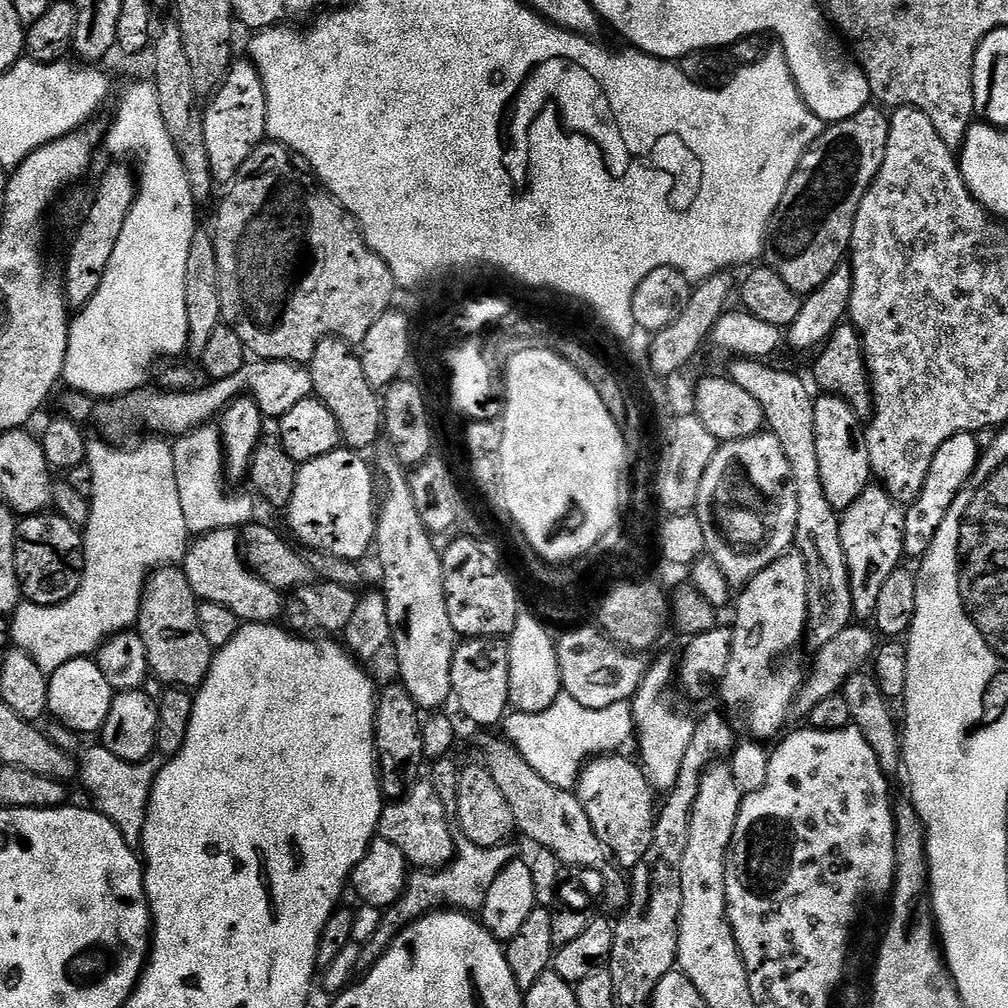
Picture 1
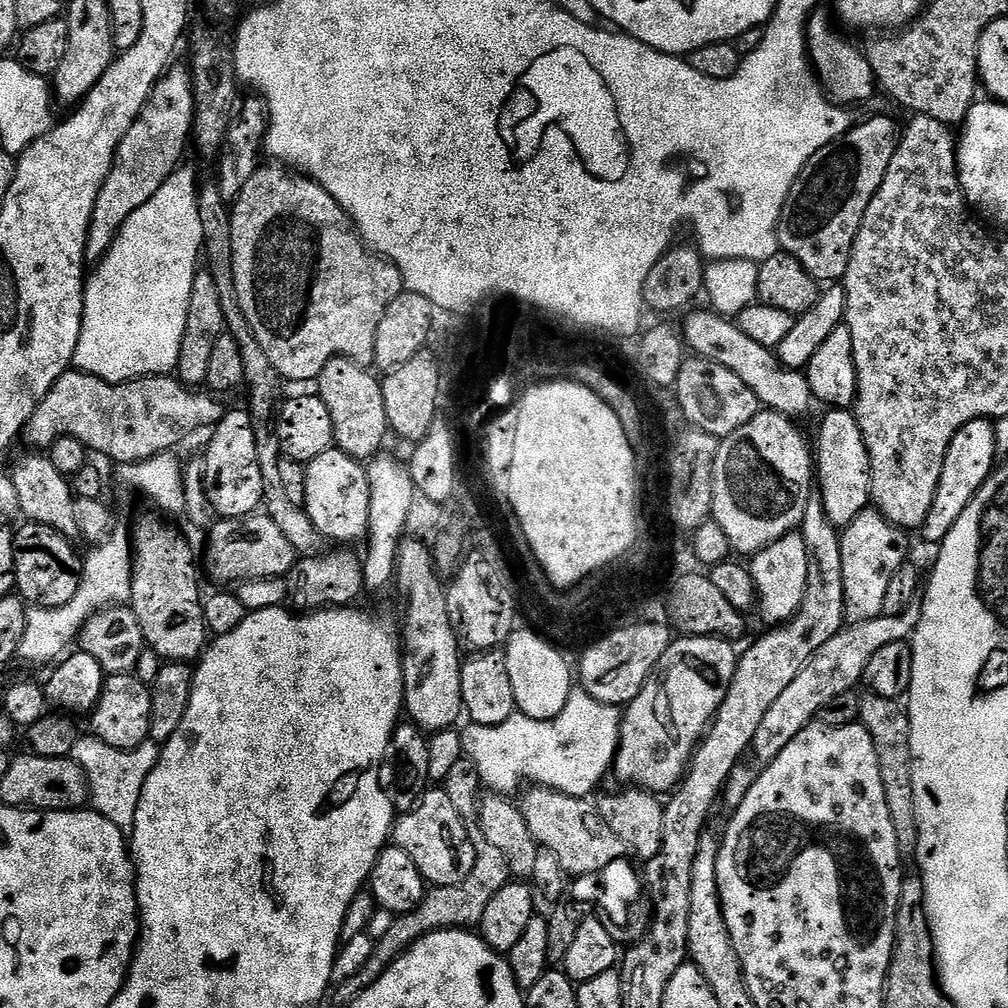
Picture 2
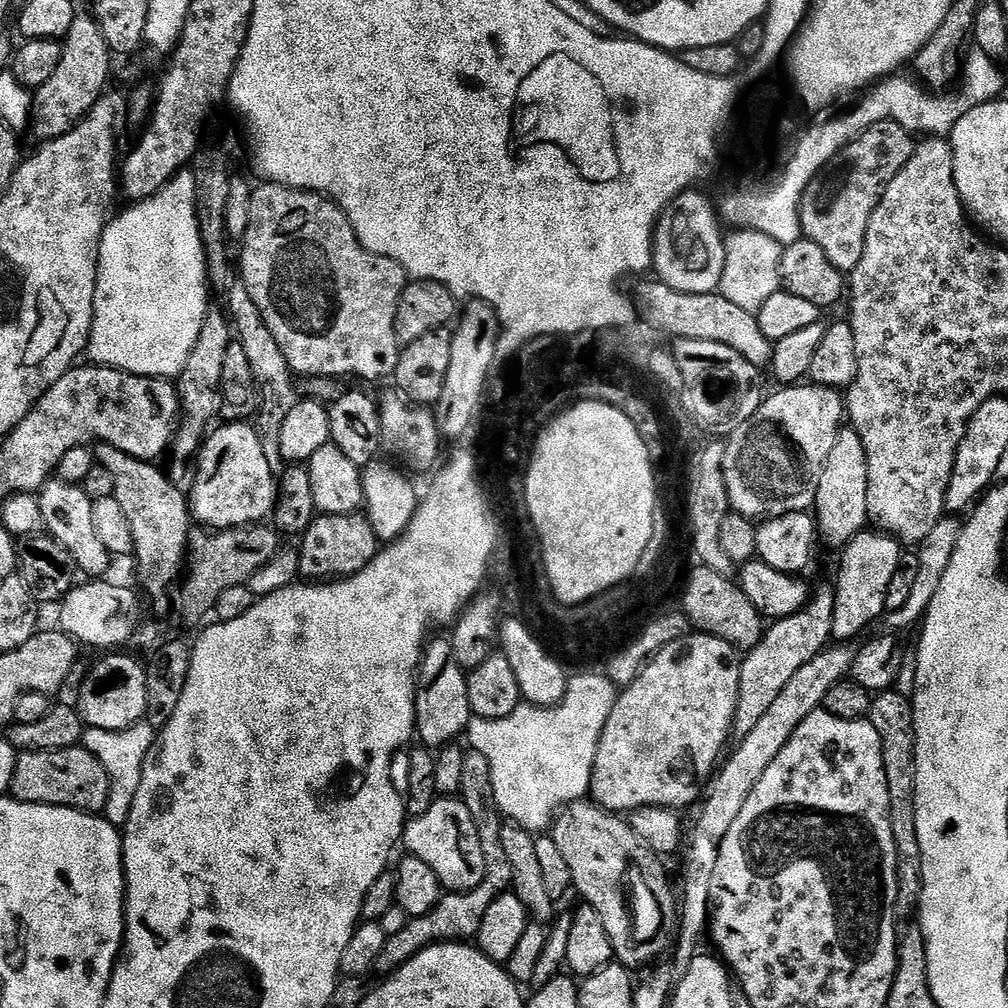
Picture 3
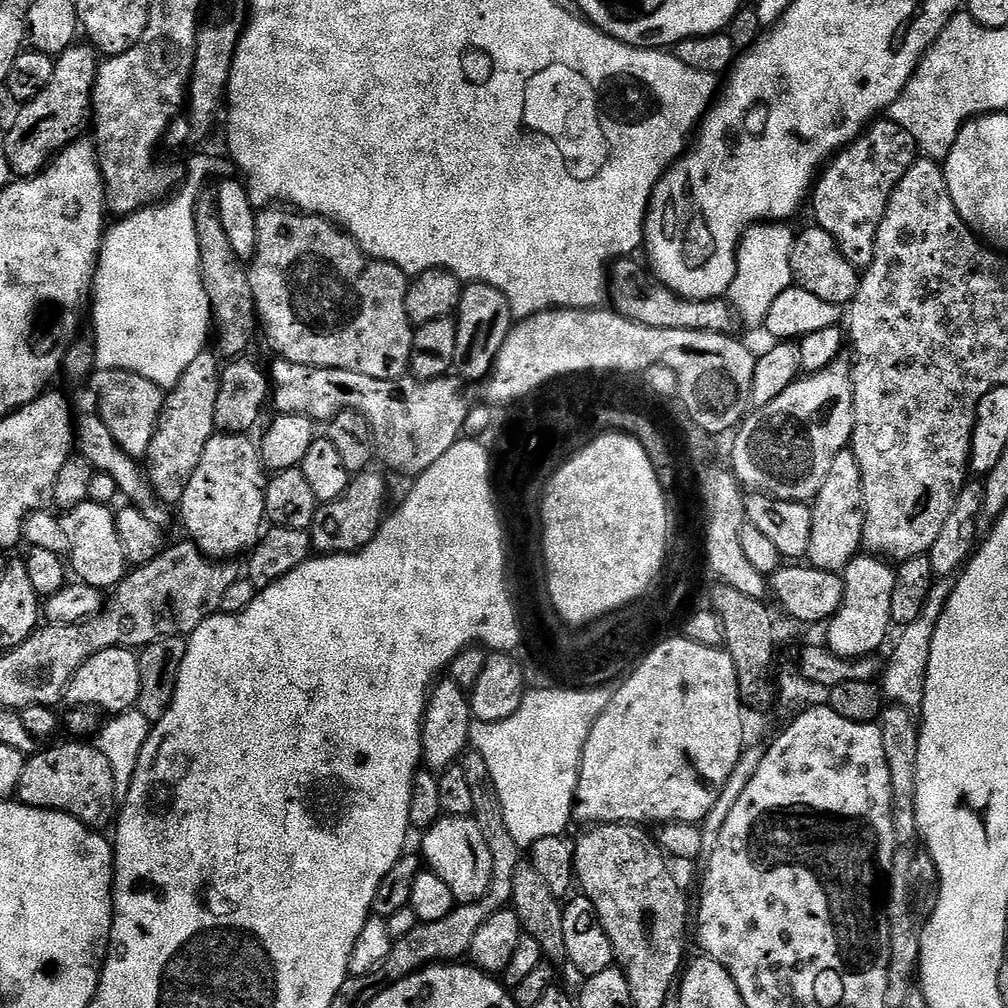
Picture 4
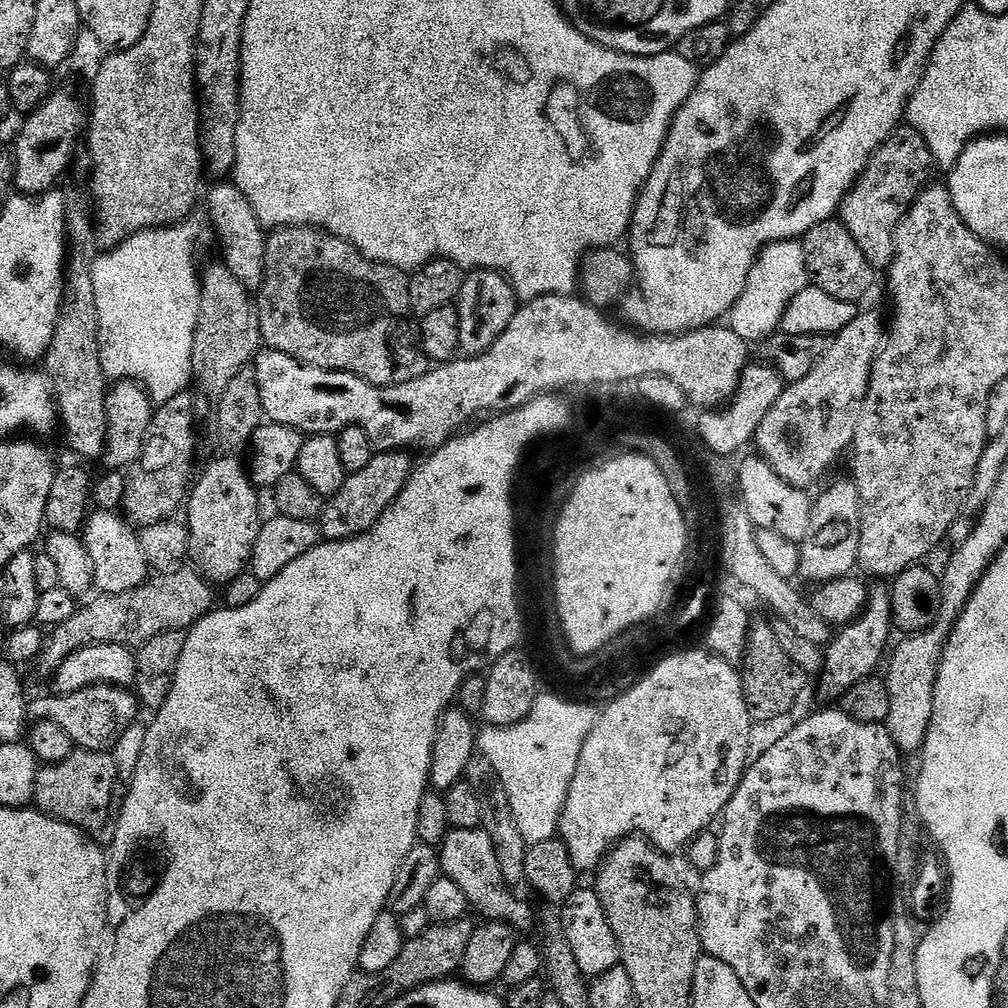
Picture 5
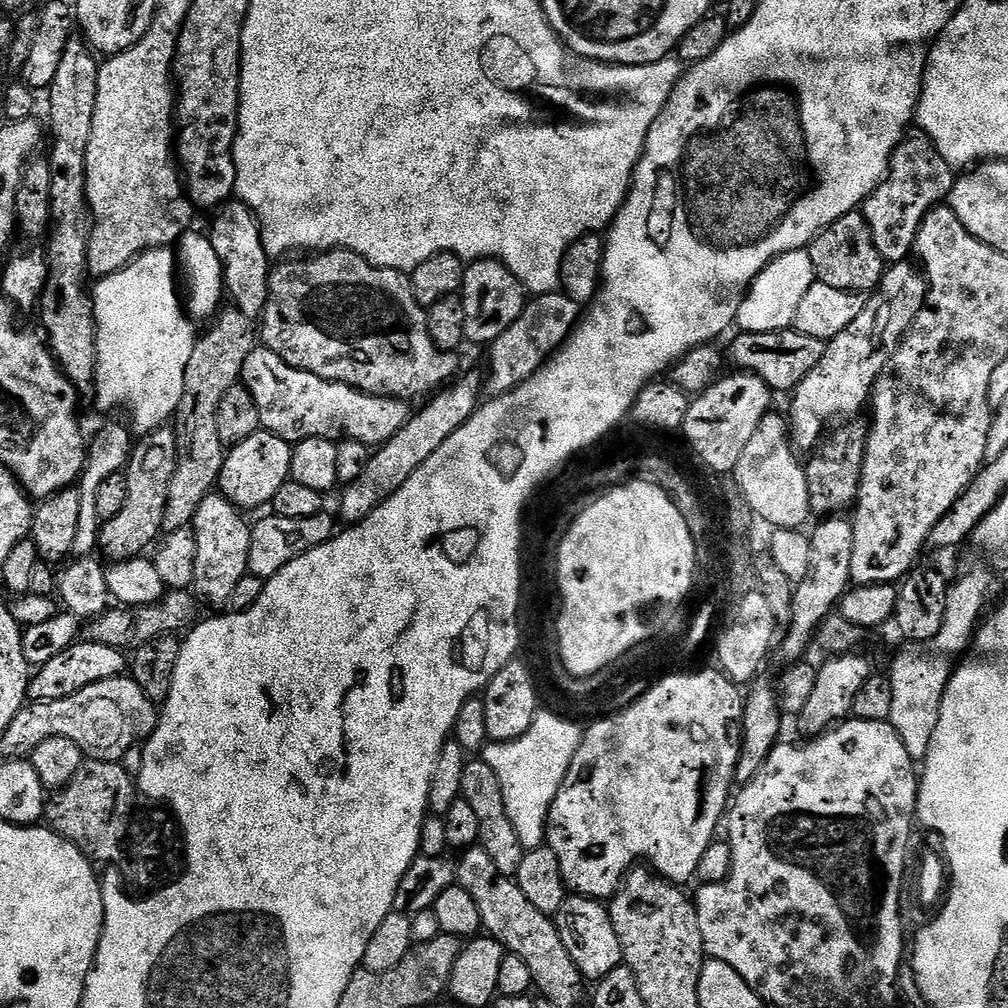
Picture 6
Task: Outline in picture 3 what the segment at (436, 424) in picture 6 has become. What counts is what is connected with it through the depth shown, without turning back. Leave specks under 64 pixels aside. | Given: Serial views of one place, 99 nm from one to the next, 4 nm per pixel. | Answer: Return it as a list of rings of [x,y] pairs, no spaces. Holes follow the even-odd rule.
[[[351,512],[348,516],[317,514],[299,544],[300,576],[308,582],[331,582],[353,576],[366,567],[378,551],[374,528],[360,512]]]

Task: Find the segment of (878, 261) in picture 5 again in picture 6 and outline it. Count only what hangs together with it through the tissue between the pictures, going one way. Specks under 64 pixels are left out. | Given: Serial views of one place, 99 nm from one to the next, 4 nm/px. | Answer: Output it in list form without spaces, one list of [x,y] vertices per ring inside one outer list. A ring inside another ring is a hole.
[[[912,130],[905,135],[904,141],[896,147],[890,158],[888,175],[862,205],[862,215],[870,226],[870,234],[874,234],[874,246],[878,246],[878,254],[882,254],[882,258],[889,265],[905,263],[913,255],[918,230],[926,214],[930,214],[930,210],[941,207],[951,197],[957,179],[957,173],[948,165],[946,158],[938,154],[934,142],[925,132]]]

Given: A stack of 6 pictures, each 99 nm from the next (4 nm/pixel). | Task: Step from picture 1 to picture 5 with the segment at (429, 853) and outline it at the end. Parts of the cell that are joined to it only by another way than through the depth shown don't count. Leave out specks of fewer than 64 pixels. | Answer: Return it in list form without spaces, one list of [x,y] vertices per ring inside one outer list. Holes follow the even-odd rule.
[[[482,827],[474,830],[449,831],[448,837],[438,849],[440,853],[440,870],[442,875],[450,878],[450,882],[456,883],[462,894],[466,894],[469,909],[478,911],[484,915],[485,921],[500,920],[503,924],[510,925],[517,933],[533,931],[532,908],[524,900],[515,896],[513,889],[504,882],[502,866],[498,866],[498,854],[494,850],[494,842],[490,834]]]

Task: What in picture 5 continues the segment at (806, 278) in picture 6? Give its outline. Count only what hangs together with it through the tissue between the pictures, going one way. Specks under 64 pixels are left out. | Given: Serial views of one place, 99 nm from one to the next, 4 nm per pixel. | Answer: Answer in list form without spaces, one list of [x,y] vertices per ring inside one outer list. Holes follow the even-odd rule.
[[[796,240],[768,244],[757,256],[748,272],[743,292],[728,314],[728,326],[746,342],[764,340],[773,335],[781,322],[786,306],[809,281],[803,245]]]

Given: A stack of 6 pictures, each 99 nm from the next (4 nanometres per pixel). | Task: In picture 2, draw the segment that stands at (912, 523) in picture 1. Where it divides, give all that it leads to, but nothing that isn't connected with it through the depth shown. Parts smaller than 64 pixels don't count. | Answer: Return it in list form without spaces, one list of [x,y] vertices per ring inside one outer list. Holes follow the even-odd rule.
[[[991,420],[966,422],[950,442],[946,450],[946,462],[942,466],[942,478],[938,478],[938,490],[934,494],[934,506],[926,514],[922,525],[924,540],[932,546],[939,546],[946,534],[954,530],[954,522],[962,518],[962,510],[970,506],[974,494],[987,482],[992,469],[997,467],[998,457],[995,452],[995,428]]]

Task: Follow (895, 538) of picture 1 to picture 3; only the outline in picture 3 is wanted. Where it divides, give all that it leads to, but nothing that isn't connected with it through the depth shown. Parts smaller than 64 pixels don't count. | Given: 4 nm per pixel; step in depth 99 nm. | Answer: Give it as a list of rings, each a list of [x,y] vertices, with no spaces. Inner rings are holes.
[[[879,530],[860,532],[844,545],[839,553],[840,565],[836,568],[834,583],[833,641],[852,642],[848,640],[862,635],[880,615],[880,619],[885,615],[886,590],[890,586],[890,578],[894,578],[894,570],[898,570],[901,555],[900,541]]]

